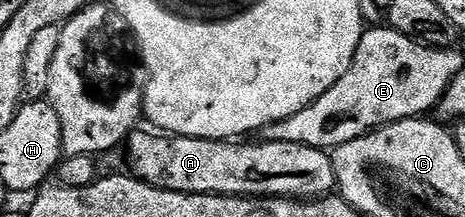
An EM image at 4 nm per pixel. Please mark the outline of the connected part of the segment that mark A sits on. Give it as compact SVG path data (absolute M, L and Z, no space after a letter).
M135 131L126 138L124 142L124 152L126 155L126 160L128 162L128 169L133 176L137 177L139 181L146 182L147 185L156 187L157 189L167 189L168 191L176 191L177 193L219 193L220 195L232 195L233 197L292 197L295 199L317 199L319 197L324 197L333 194L336 189L336 182L334 180L334 163L331 154L325 149L317 149L316 147L308 147L307 145L301 145L300 143L276 143L275 141L263 141L259 140L258 145L242 145L246 143L239 143L234 139L227 139L225 141L205 141L199 137L175 137L173 135L163 135L158 131L149 131L150 133L141 133L141 131Z

